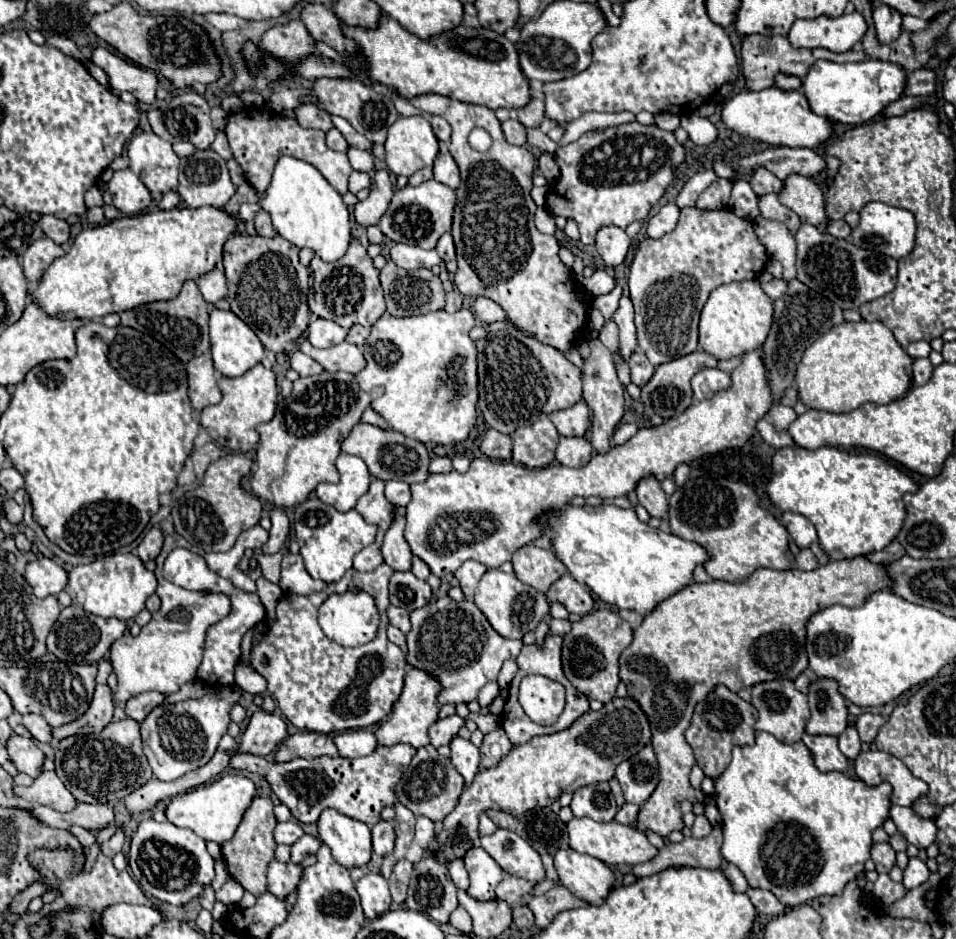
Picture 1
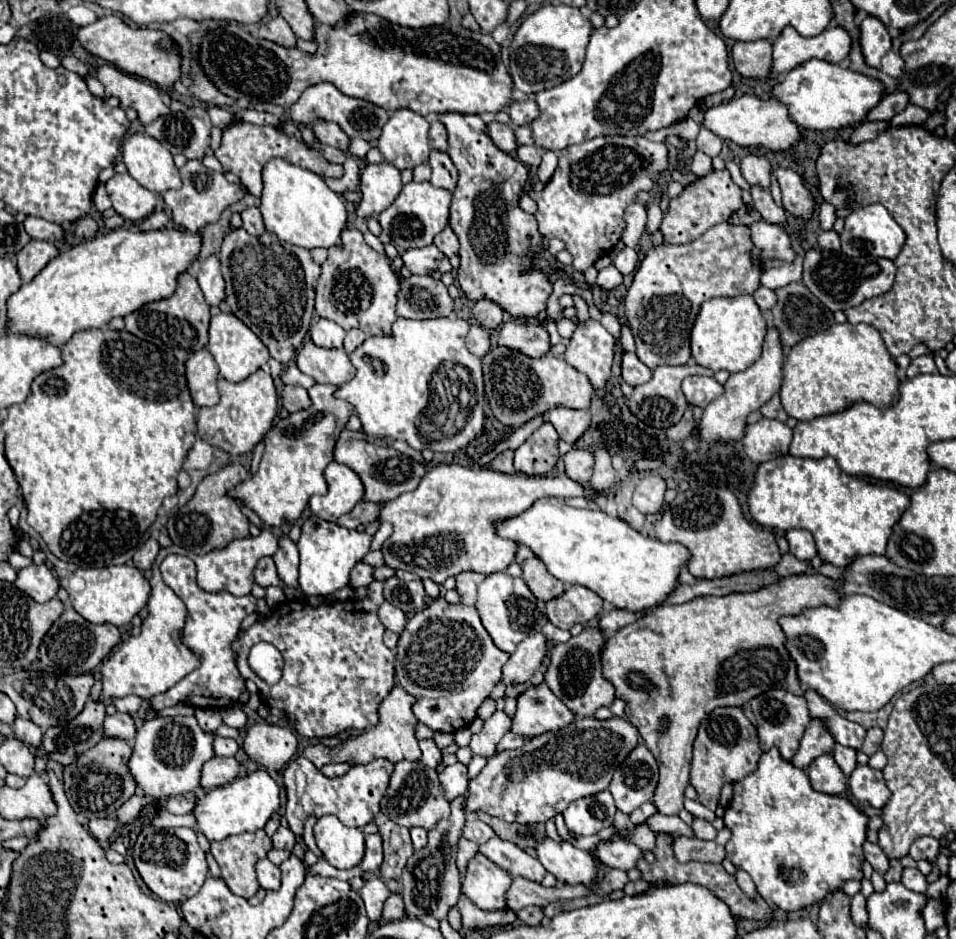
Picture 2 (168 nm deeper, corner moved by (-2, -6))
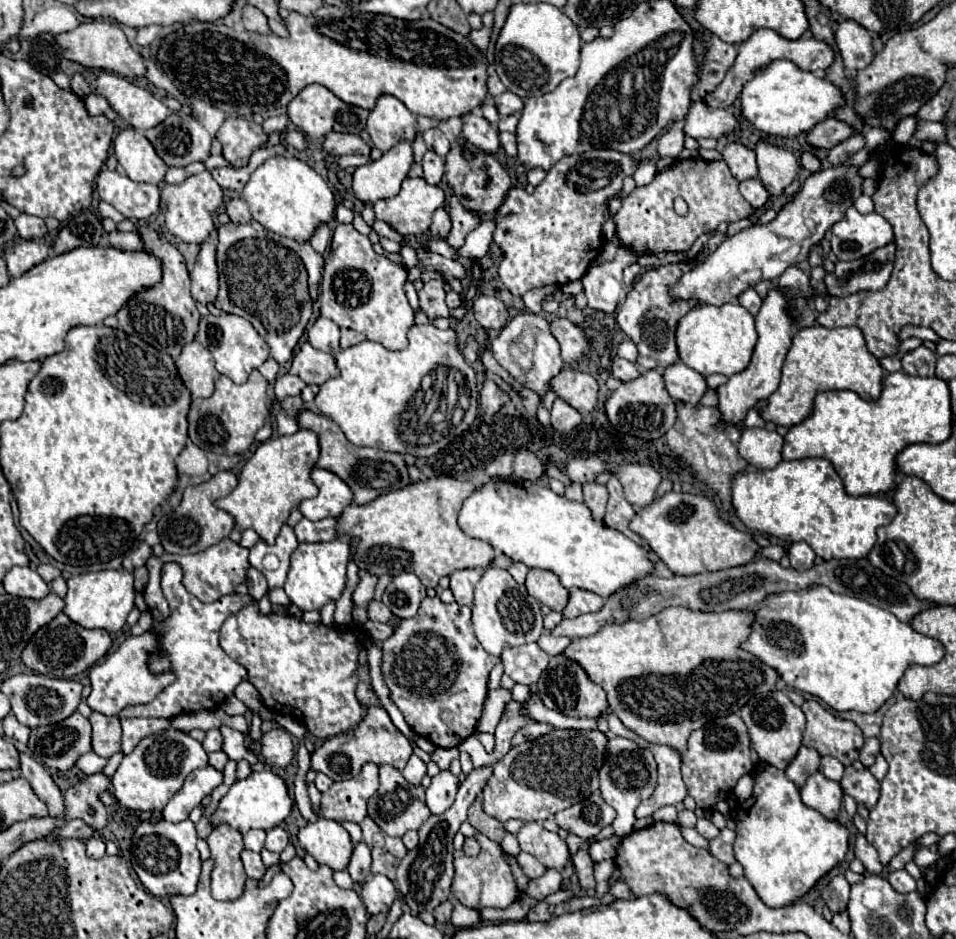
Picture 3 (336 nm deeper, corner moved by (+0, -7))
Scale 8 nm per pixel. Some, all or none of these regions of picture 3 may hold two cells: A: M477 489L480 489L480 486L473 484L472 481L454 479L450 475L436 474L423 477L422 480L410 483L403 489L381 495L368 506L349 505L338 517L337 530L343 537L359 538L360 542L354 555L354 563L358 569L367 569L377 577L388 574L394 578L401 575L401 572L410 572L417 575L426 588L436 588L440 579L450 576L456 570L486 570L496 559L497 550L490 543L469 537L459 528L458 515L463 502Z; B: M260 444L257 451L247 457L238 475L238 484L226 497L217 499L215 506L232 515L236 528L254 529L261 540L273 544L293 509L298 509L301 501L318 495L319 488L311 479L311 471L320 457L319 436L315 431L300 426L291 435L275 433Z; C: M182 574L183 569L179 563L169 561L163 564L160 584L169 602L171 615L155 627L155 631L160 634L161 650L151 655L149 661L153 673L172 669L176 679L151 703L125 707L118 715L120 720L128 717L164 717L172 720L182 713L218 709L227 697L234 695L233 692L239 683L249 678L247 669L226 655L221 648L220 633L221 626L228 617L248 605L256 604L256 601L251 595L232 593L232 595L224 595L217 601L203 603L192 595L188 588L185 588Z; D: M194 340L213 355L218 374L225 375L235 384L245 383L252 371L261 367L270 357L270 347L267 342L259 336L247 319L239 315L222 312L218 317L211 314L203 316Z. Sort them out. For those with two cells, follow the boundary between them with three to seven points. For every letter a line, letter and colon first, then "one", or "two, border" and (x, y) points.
A: one
B: one
C: one
D: one

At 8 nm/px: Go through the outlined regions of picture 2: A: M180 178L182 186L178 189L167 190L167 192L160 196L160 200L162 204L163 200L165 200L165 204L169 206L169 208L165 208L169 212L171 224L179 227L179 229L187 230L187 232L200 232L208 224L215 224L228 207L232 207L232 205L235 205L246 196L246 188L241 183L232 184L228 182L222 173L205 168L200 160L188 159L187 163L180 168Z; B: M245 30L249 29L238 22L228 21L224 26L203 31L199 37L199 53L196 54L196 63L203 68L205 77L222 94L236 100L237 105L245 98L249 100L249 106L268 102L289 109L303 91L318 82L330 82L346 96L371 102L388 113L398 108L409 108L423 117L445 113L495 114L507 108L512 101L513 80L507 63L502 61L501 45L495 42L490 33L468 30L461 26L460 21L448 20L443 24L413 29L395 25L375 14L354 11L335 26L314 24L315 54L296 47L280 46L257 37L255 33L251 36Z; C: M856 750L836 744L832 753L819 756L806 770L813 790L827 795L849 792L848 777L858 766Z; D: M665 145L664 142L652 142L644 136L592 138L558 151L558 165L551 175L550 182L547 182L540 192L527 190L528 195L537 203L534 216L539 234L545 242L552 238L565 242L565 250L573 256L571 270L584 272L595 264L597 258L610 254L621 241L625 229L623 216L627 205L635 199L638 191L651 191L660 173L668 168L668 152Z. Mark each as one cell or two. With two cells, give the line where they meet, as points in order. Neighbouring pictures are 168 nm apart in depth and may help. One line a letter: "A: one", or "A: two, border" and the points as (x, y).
A: one
B: one
C: two, border (832, 753), (831, 756), (835, 764), (848, 776)
D: one

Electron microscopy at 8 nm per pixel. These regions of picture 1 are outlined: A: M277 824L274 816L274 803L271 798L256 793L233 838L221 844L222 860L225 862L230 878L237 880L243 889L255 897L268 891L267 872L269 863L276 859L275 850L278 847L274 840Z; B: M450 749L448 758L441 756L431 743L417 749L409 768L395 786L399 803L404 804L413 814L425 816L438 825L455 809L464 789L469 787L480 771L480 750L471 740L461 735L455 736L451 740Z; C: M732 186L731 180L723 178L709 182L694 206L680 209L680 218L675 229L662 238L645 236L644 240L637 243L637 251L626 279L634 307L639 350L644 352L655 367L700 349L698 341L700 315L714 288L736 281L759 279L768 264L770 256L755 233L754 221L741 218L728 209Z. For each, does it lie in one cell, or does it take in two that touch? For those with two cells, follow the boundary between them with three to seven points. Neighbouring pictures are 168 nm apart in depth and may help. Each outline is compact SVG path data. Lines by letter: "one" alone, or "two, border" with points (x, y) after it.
A: one
B: two, border (450, 757), (450, 762), (460, 773), (466, 786)
C: two, border (694, 206), (701, 209), (727, 209)

